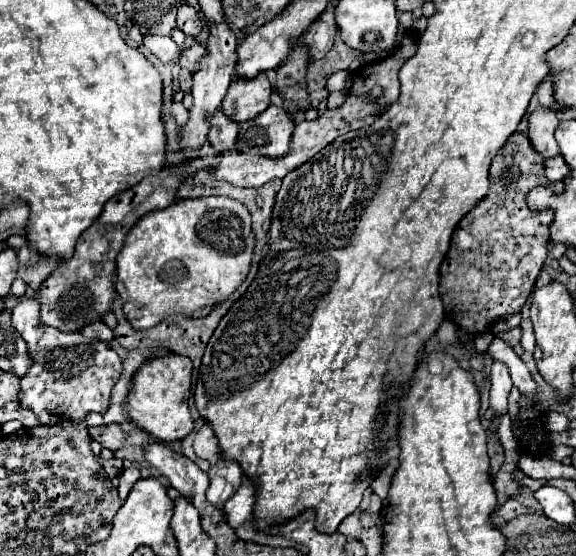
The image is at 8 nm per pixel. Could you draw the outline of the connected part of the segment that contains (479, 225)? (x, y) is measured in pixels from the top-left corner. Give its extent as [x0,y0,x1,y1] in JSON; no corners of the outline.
[440,132,554,336]

